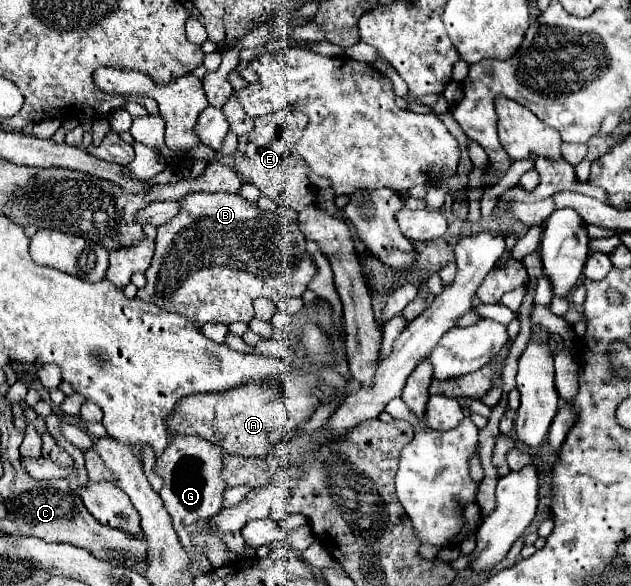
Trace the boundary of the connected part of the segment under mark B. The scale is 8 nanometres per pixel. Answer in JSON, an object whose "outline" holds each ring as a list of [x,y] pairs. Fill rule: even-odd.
{"outline":[[[189,193],[179,201],[183,209],[167,225],[157,227],[157,249],[151,267],[145,271],[147,285],[137,291],[145,303],[155,303],[165,311],[177,313],[201,329],[205,323],[233,323],[253,319],[253,301],[267,297],[281,301],[299,297],[315,275],[315,265],[305,251],[305,235],[297,223],[279,223],[275,213],[261,211],[255,203],[245,201],[235,193]]]}

